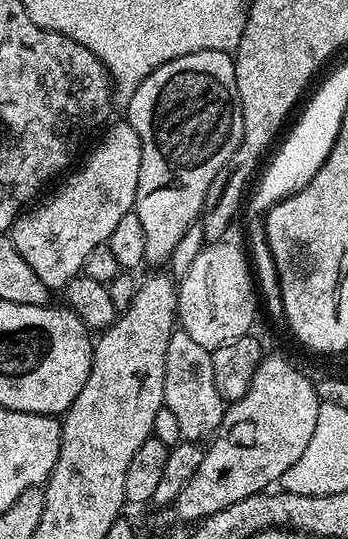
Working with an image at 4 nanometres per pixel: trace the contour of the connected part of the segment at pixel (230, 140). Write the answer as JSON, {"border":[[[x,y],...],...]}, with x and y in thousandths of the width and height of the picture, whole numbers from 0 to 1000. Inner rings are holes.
{"border":[[[569,91],[560,98],[520,102],[509,109],[480,113],[431,135],[405,156],[388,160],[388,174],[371,182],[362,195],[362,223],[394,243],[394,250],[405,258],[405,317],[394,325],[394,354],[388,356],[382,391],[394,399],[394,406],[405,406],[405,421],[417,427],[420,490],[425,494],[445,492],[434,495],[468,495],[489,486],[497,458],[509,458],[509,451],[520,451],[520,436],[532,436],[532,429],[543,429],[543,421],[575,408],[595,377],[595,356],[603,340],[612,338],[612,328],[624,325],[624,317],[632,317],[635,310],[670,288],[670,280],[681,280],[681,273],[698,262],[698,223],[693,221],[698,202],[687,197],[675,115],[667,100],[635,91]]]}

